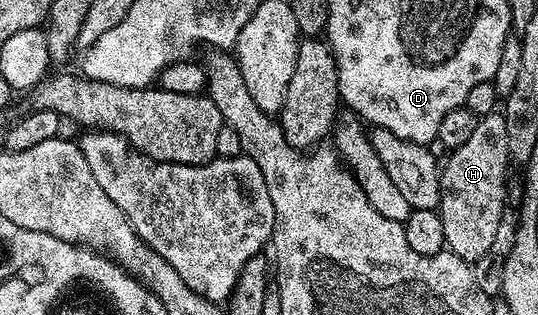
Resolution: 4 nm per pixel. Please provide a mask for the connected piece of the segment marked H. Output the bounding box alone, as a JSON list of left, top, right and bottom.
[437,112,511,263]

